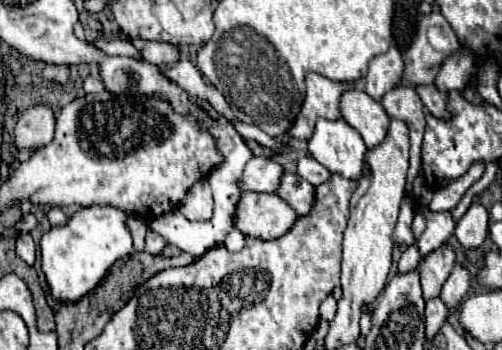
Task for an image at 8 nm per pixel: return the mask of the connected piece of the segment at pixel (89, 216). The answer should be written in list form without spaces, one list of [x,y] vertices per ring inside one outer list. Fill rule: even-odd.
[[[86,206],[80,208],[74,216],[68,218],[62,226],[50,226],[48,232],[42,234],[40,252],[42,252],[42,270],[46,274],[46,282],[50,286],[50,294],[60,302],[76,302],[84,294],[88,294],[108,268],[132,254],[132,236],[128,230],[128,212],[116,206]]]

